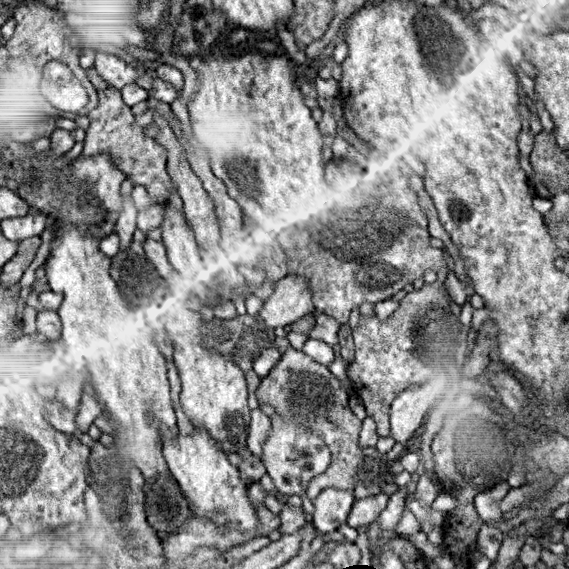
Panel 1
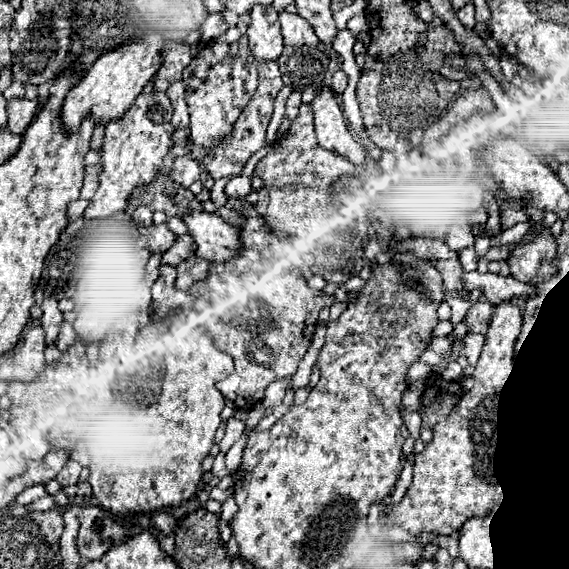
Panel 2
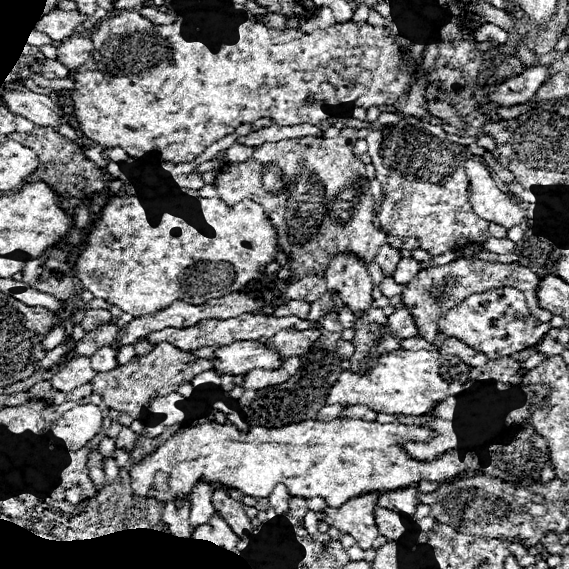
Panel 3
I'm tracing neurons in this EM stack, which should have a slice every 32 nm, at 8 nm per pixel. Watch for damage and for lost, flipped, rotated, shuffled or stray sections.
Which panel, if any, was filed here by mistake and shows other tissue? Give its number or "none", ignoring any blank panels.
none

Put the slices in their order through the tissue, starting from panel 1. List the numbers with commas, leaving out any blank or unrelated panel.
1, 3, 2

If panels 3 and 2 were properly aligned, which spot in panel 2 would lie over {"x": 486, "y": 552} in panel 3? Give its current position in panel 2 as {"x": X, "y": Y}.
{"x": 0, "y": 13}

